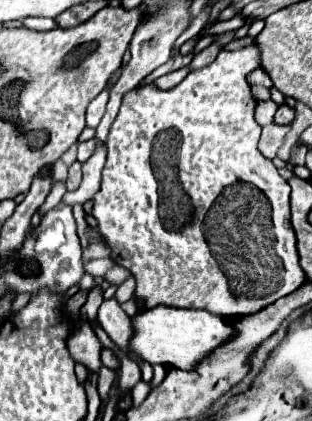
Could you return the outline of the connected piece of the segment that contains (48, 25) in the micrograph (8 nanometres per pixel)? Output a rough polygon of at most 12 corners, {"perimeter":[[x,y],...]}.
{"perimeter":[[24,18],[22,24],[30,30],[52,30],[52,18]]}

